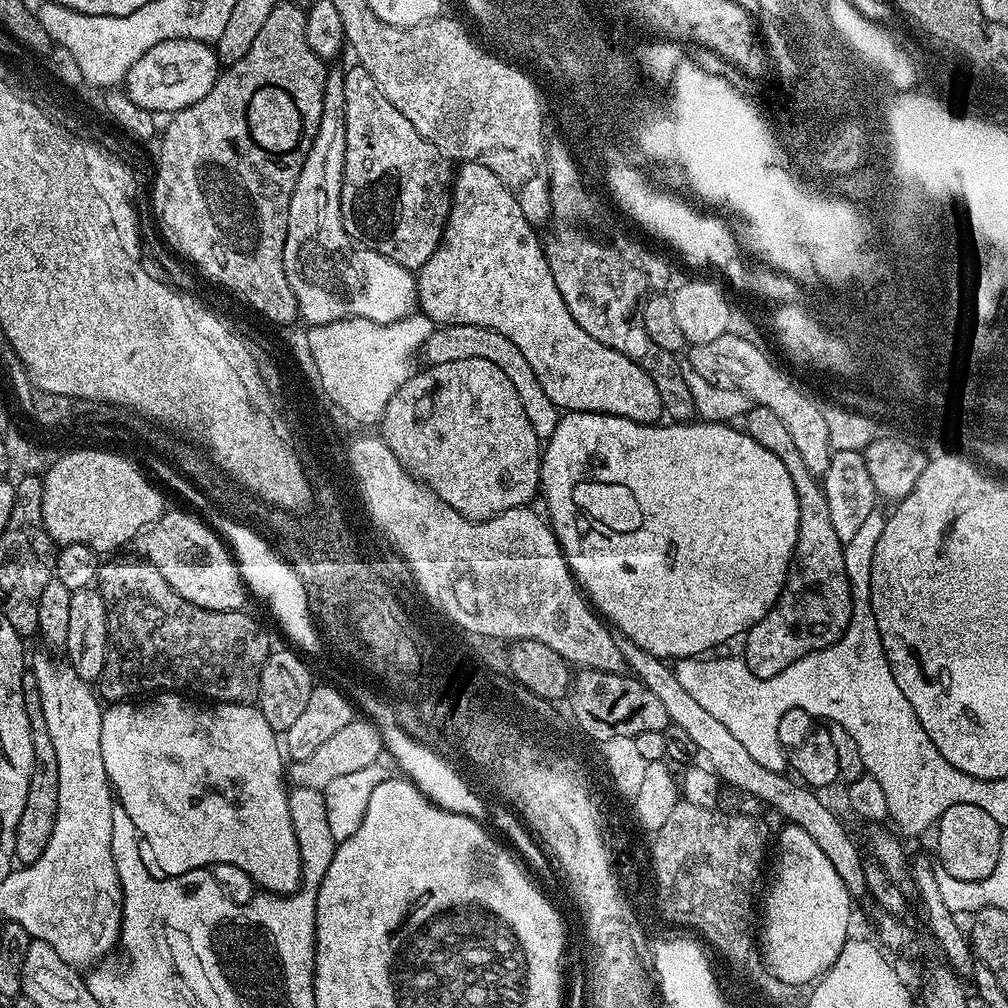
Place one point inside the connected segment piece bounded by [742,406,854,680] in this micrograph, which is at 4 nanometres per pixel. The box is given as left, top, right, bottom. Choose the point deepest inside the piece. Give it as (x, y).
(814, 609)

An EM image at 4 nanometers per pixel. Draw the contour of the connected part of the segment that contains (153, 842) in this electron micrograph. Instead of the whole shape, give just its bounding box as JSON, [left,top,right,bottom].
[100,692,304,896]

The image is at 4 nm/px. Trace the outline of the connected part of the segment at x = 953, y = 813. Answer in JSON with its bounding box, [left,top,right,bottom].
[936,803,1003,881]

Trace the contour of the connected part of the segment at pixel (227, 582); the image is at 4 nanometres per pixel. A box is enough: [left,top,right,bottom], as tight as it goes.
[134,511,246,611]

